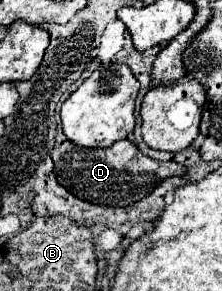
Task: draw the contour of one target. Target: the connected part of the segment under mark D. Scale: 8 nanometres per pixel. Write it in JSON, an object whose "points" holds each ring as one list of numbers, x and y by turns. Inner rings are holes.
{"points":[[121,139,107,149,85,149,73,145,71,141,65,141,53,149,51,157,55,163,57,181,69,193,89,203,113,207,131,205,149,195,161,181,187,173,187,169,179,163,161,163,151,157,145,157,129,139]]}

